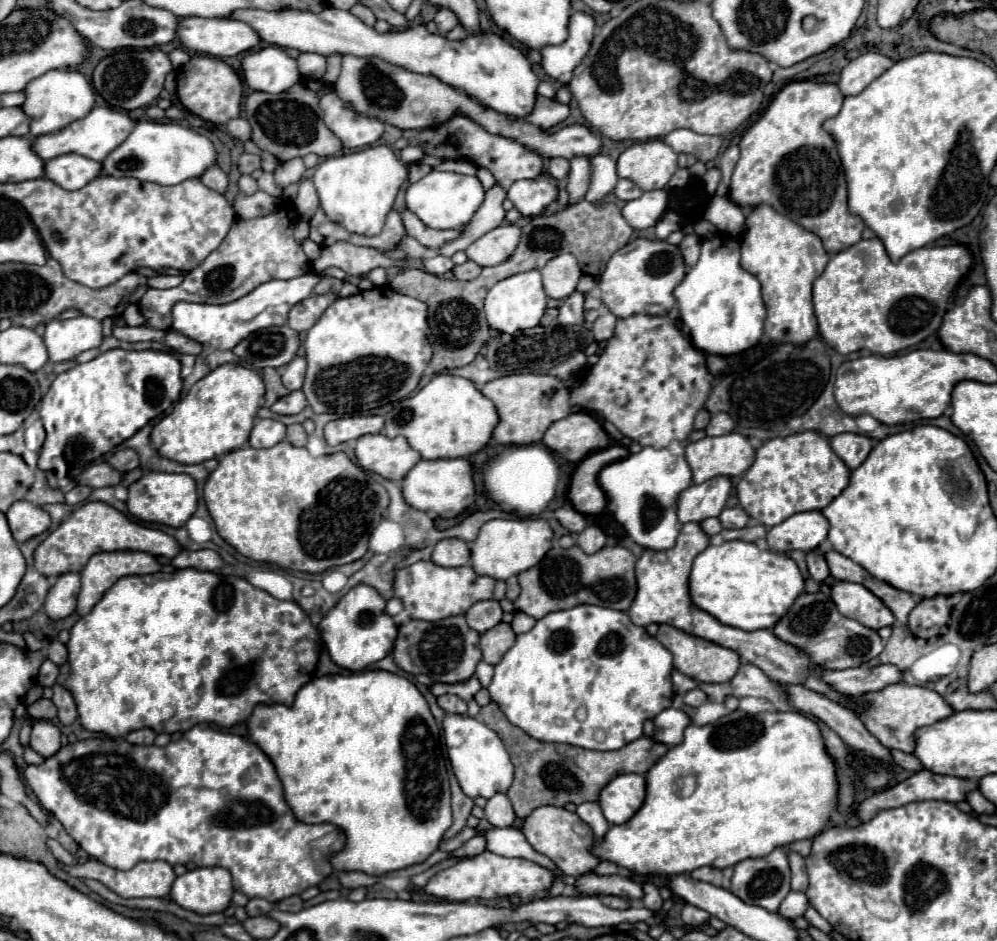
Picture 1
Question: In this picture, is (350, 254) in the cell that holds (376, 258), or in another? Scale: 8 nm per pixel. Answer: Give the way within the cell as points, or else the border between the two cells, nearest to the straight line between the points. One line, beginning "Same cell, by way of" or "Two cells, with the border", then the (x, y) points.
Same cell, by way of (364, 263)

